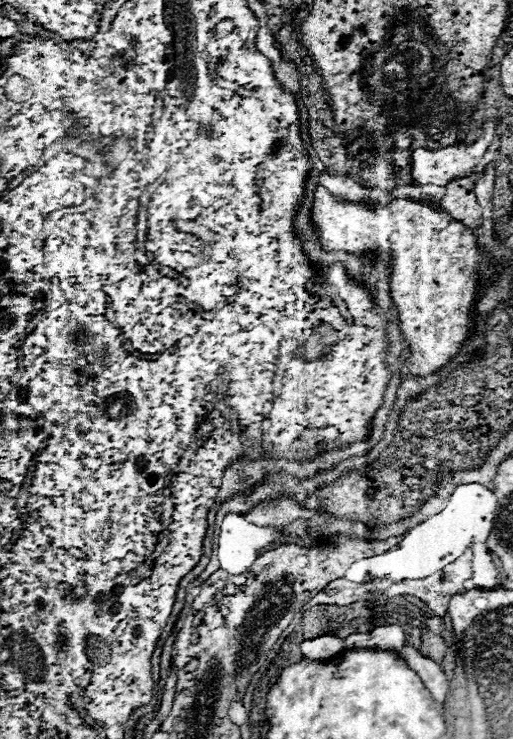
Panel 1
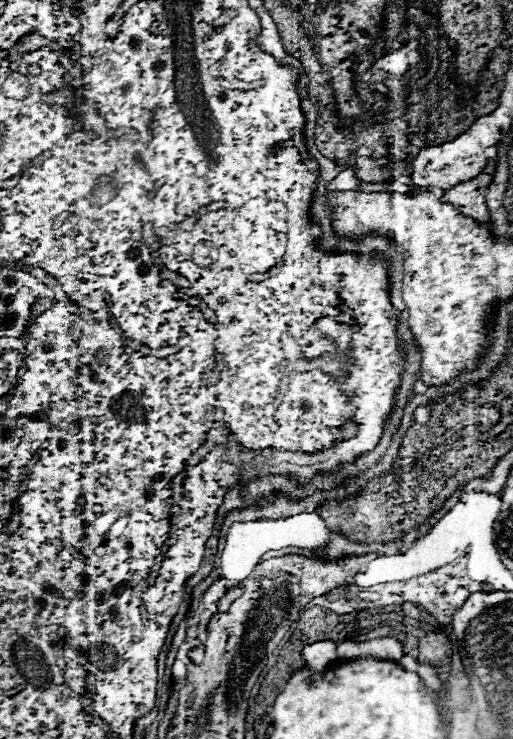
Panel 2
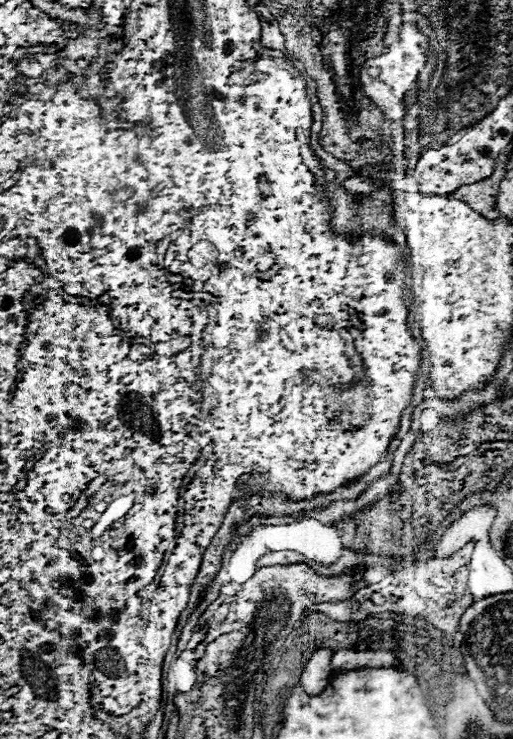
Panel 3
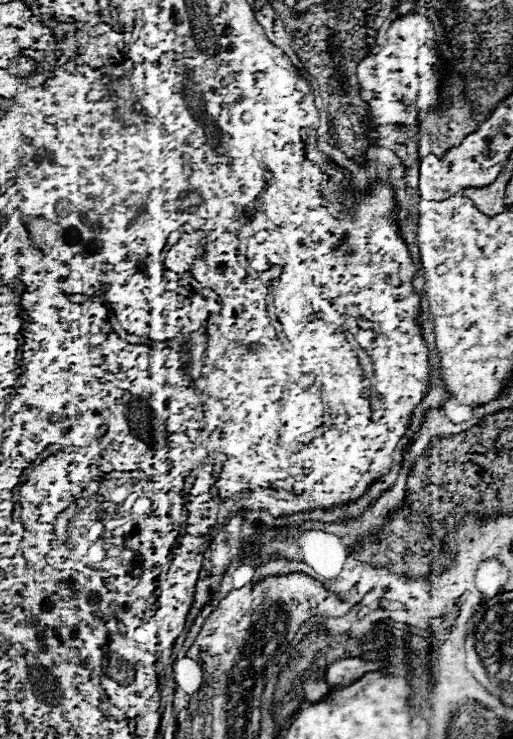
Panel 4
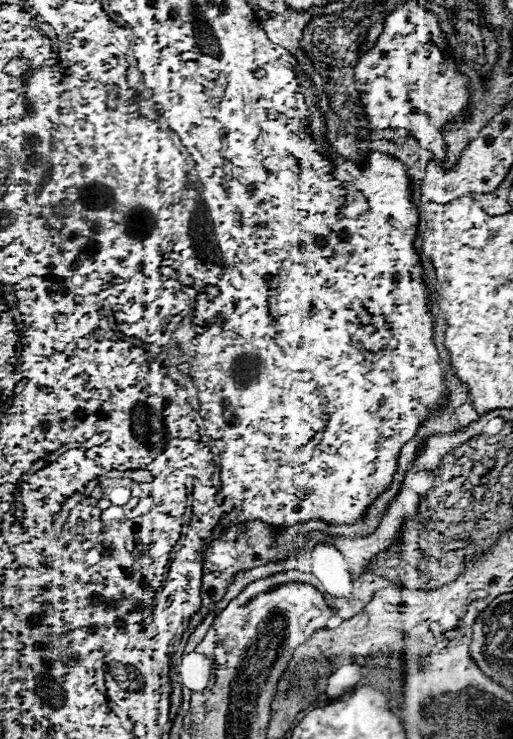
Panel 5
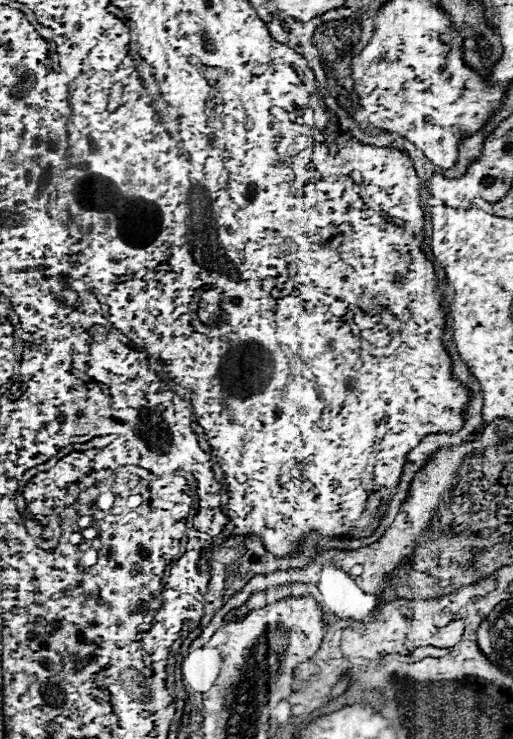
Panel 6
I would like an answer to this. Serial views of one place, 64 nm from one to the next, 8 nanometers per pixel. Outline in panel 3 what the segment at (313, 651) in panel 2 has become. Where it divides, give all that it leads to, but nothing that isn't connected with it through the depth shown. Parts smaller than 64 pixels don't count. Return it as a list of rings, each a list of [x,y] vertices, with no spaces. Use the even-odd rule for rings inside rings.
[[[316,648],[306,664],[304,674],[300,676],[300,682],[308,694],[320,694],[330,678],[330,660],[332,650],[330,648]]]

